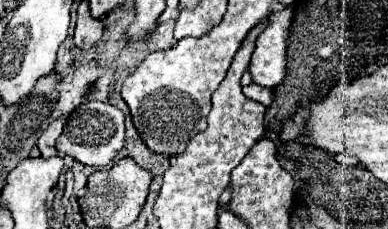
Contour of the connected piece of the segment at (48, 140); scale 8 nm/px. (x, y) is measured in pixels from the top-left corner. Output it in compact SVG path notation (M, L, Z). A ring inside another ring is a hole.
M66 118L56 120L56 122L54 122L54 124L40 136L40 140L38 140L38 148L40 148L40 152L42 152L42 158L50 158L50 156L56 156L56 154L58 154L58 150L54 148L54 144L56 144L56 138L62 134L64 120L66 120Z

